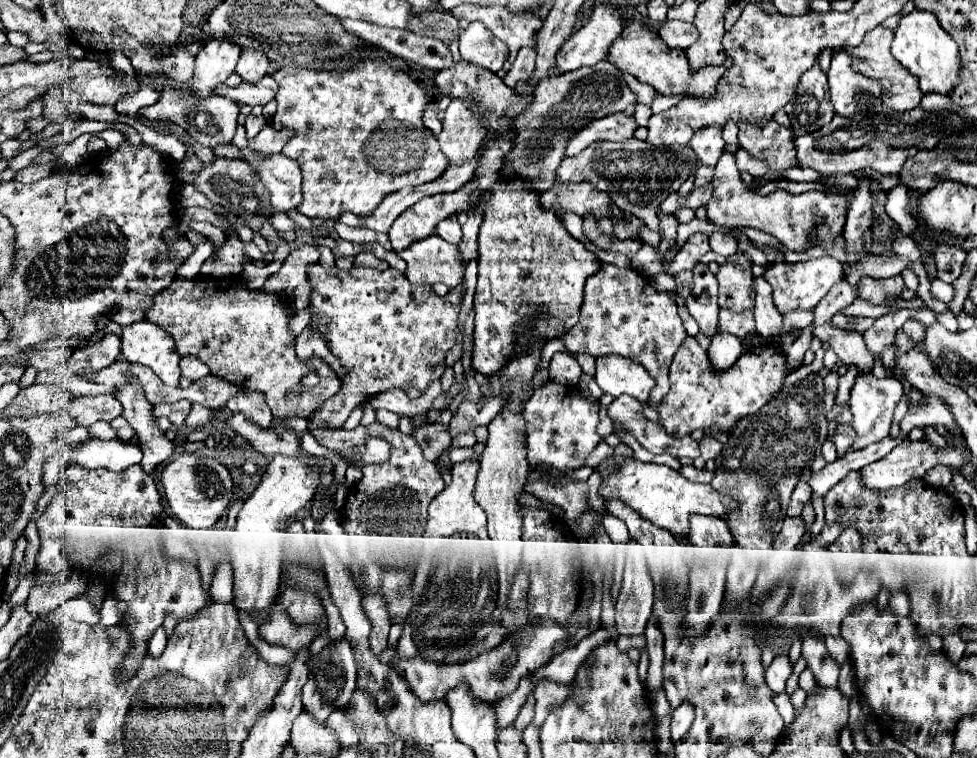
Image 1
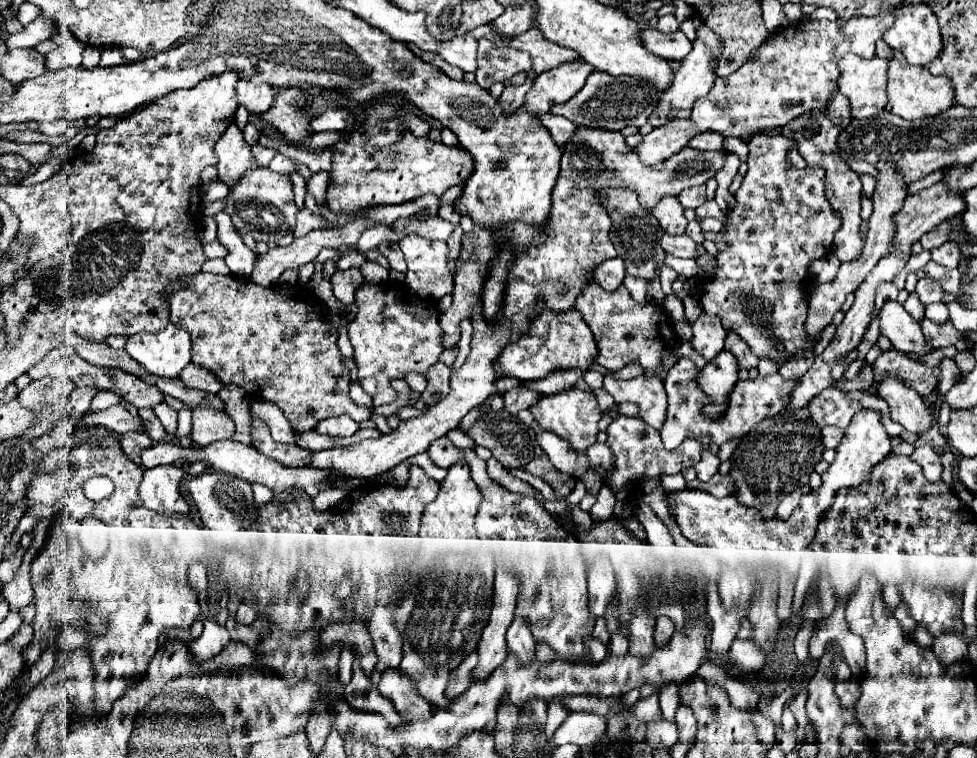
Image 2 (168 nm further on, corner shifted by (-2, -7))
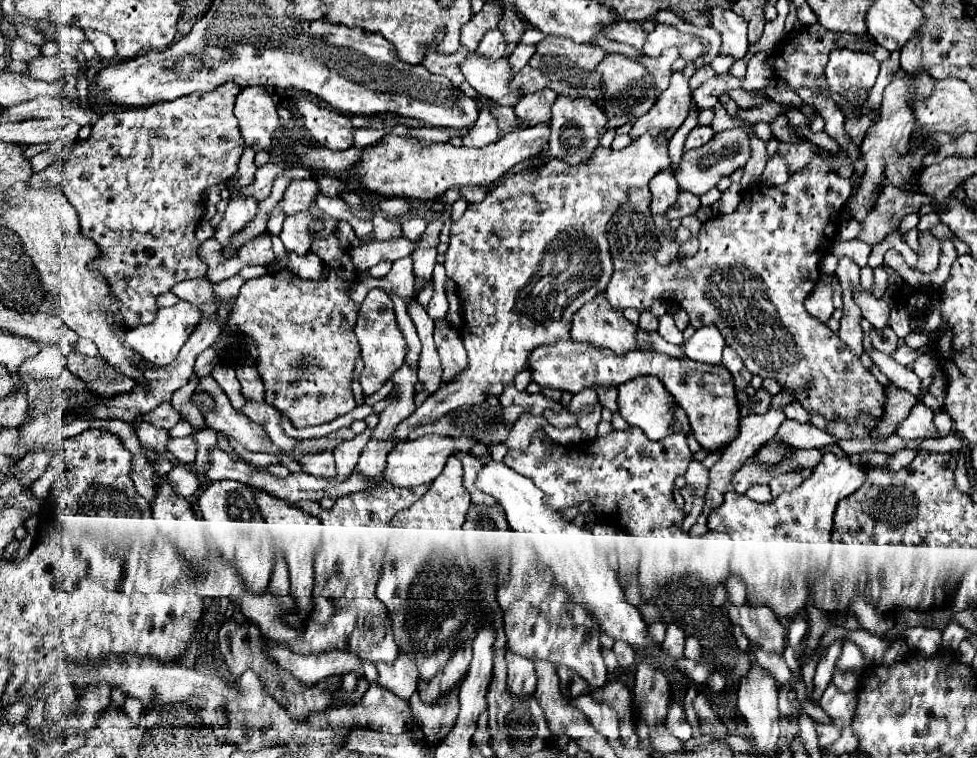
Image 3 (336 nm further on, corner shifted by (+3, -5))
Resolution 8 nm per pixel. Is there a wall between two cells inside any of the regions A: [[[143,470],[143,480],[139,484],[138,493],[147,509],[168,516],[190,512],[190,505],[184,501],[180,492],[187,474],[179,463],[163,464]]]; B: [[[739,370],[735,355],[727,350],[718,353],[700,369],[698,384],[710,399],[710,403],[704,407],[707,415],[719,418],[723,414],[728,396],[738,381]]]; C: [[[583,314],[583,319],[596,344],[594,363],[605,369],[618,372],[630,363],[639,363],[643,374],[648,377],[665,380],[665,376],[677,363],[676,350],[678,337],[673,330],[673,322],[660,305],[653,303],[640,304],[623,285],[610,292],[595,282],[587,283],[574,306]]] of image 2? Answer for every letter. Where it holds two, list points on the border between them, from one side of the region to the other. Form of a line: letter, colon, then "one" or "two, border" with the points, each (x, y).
A: one
B: one
C: one

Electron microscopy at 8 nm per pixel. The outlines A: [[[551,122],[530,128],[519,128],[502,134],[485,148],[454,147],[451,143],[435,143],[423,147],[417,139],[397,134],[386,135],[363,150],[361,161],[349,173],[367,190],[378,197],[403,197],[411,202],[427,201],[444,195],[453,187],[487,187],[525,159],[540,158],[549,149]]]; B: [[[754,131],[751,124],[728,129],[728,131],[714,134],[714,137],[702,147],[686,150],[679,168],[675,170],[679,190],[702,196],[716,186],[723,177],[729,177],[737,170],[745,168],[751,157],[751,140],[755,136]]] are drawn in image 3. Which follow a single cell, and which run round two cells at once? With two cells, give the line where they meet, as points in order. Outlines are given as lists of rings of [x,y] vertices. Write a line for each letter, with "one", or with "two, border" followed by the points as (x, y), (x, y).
A: one
B: one

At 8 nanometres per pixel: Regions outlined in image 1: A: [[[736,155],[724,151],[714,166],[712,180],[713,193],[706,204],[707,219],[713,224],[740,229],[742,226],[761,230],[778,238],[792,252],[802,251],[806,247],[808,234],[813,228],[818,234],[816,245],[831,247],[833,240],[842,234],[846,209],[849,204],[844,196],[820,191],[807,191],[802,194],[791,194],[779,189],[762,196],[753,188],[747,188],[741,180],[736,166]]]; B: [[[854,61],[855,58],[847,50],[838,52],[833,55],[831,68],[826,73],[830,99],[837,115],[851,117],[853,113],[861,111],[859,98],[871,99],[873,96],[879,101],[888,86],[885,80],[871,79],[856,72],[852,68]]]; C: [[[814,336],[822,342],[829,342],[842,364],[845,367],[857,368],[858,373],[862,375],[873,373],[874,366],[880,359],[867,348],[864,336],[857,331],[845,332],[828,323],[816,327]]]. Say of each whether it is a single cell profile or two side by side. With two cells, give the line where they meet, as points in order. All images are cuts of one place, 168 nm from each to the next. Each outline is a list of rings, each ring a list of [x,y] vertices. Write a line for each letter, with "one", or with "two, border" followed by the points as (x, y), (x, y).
A: one
B: one
C: one

